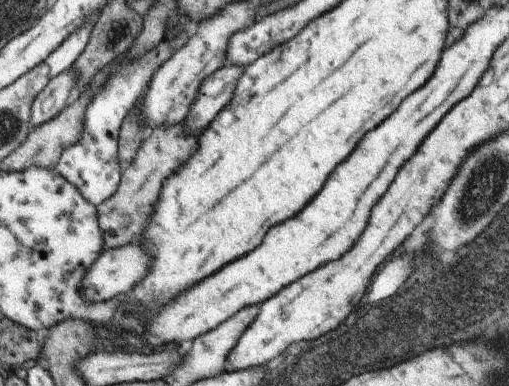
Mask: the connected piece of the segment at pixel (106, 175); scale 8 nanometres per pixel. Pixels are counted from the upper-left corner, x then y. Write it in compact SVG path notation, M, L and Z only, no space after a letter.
M178 34L172 40L164 38L138 61L121 63L121 66L109 75L103 88L88 103L84 113L81 140L63 150L52 168L70 181L78 189L78 192L81 192L82 198L86 199L86 202L97 206L114 194L123 169L117 157L117 138L122 119L133 108L136 99L143 94L155 70L185 42L184 34Z

